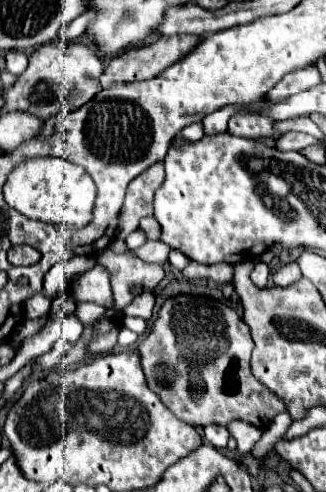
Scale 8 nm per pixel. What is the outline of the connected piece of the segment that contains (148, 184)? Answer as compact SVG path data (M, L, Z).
M154 163L150 169L146 169L142 175L138 175L134 181L130 181L124 205L120 211L118 221L118 237L126 237L128 233L136 231L136 225L142 217L152 215L152 199L154 191L164 183L164 163Z

